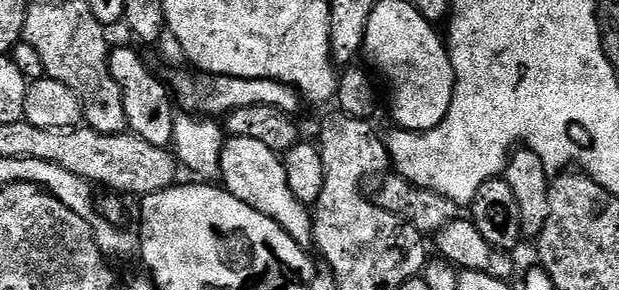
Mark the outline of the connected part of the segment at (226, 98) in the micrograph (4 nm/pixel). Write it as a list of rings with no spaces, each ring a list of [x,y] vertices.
[[[174,69],[169,72],[168,87],[183,112],[201,117],[225,117],[244,106],[268,105],[276,106],[289,113],[297,113],[304,107],[303,100],[294,88],[287,83],[277,83],[271,79],[241,79],[240,77],[224,77],[210,75],[207,71]]]

